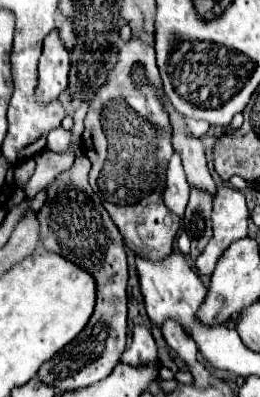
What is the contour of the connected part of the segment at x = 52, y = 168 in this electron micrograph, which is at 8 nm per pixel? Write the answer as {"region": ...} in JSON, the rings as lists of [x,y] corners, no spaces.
{"region":[[[71,131],[71,145],[65,153],[47,153],[41,151],[39,155],[35,155],[35,173],[31,175],[31,179],[25,185],[25,195],[31,199],[35,197],[35,193],[39,193],[43,187],[47,187],[55,175],[59,175],[61,171],[69,169],[73,165],[73,151],[75,147],[81,145],[81,135]]]}

